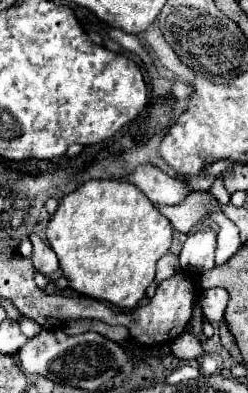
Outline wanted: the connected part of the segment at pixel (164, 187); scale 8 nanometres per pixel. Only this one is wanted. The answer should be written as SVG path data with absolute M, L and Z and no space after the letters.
M137 167L127 181L137 185L155 205L179 205L191 193L185 179L175 179L157 167Z

